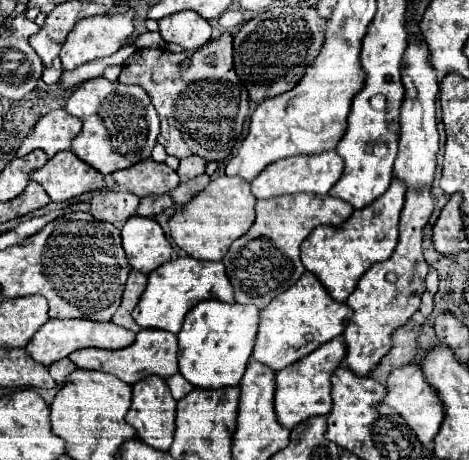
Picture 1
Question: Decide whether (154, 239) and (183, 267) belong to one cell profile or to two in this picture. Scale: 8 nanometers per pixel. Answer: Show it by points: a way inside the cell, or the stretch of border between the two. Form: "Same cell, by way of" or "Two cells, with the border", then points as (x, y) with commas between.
Two cells, with the border (148, 275), (172, 259)

